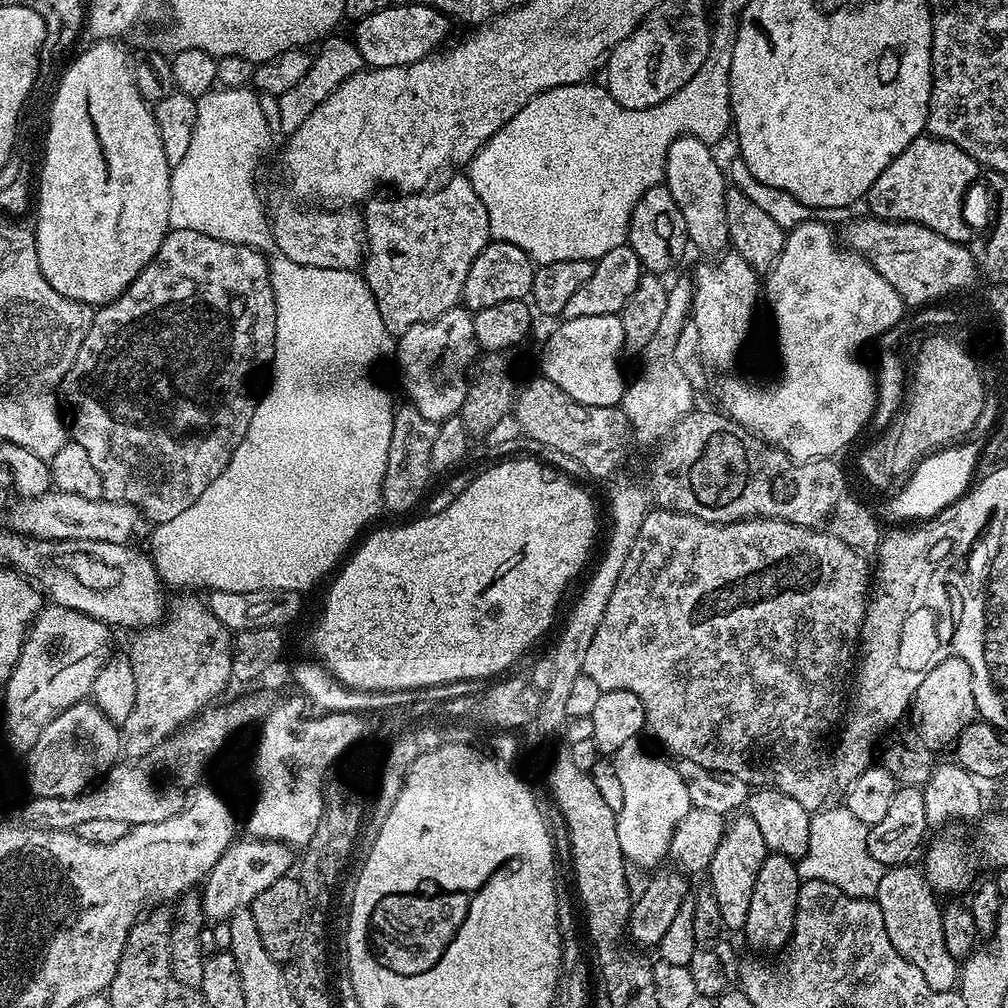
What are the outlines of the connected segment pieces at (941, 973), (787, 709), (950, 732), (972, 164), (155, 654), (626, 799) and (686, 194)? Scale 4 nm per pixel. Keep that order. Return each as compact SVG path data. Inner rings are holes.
M911 863L899 865L904 872L904 938L900 936L900 942L894 942L894 946L898 950L898 954L902 954L902 958L909 960L914 966L918 966L918 970L922 973L922 978L926 978L926 986L930 986L934 990L942 990L943 992L951 992L958 984L958 962L950 954L950 950L946 950L946 942L942 935L942 904L937 893L932 891L925 879L923 871L919 867L914 868Z
M657 507L649 511L630 554L626 554L622 574L618 574L618 582L614 582L614 594L610 594L610 602L606 602L606 614L602 614L598 634L594 634L590 650L586 650L583 675L594 678L601 692L630 690L638 694L638 698L642 698L647 731L652 731L653 738L662 747L669 748L676 758L735 774L752 788L782 790L782 794L790 794L790 798L795 798L811 814L829 803L828 795L834 785L834 752L830 744L828 748L828 739L831 736L833 739L846 712L844 691L850 688L854 657L861 643L860 631L868 615L869 599L869 561L829 532L803 528L801 524L775 518L749 518L735 520L733 524L715 524L685 512Z
M959 654L945 655L926 674L914 697L915 710L921 726L924 727L923 735L933 736L936 740L955 741L977 719L972 671Z
M922 134L882 170L878 182L870 186L866 197L867 210L879 220L907 221L921 224L942 238L950 238L959 244L968 244L974 232L964 221L964 195L976 180L978 165L966 150L954 146L954 142L939 140L936 136Z
M176 596L167 601L166 611L163 619L159 624L153 624L150 628L141 628L135 633L136 636L132 640L132 645L126 649L126 655L130 666L134 666L134 682L138 685L138 694L134 698L134 710L130 710L130 718L126 718L122 725L122 748L125 753L128 752L132 756L148 756L152 751L159 749L164 741L172 736L179 728L183 728L193 718L200 715L213 703L211 701L223 690L232 680L232 641L233 633L228 631L226 626L222 626L222 622L218 622L218 618L214 618L214 614L209 610L207 603L203 599L200 600L196 596Z
M633 742L622 746L614 756L616 773L622 782L622 810L616 813L618 846L622 846L622 854L629 865L650 868L669 855L674 830L678 822L686 818L692 803L676 764L667 764L662 757L638 745Z
M678 136L676 139L670 142L670 150L666 154L666 166L664 167L664 178L663 183L670 190L670 194L674 198L676 203L675 211L678 211L682 214L682 218L686 218L686 230L688 231L688 243L693 249L697 248L700 252L716 252L712 254L720 254L729 247L728 243L728 227L726 226L726 198L728 197L729 185L726 183L726 172L725 169L720 166L719 162L712 157L712 152L705 141L694 138L693 136Z

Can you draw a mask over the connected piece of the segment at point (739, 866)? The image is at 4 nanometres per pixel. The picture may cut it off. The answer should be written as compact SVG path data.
M736 814L727 821L714 858L706 869L707 883L712 885L718 907L722 913L725 929L743 930L746 926L746 914L750 914L750 898L754 895L754 882L758 882L758 870L769 856L766 841L758 831L758 822L747 814Z

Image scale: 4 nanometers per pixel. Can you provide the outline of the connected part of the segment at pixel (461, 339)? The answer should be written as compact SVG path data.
M463 306L446 310L430 322L410 326L399 333L394 348L400 384L409 396L411 407L430 418L437 426L452 416L459 416L464 401L466 377L478 359L473 313Z

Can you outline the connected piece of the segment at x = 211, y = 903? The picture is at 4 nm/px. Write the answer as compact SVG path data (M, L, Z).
M259 838L245 839L245 844L240 842L233 843L232 847L225 852L216 865L212 867L206 879L203 881L203 913L205 917L212 918L215 912L231 913L237 907L236 880L241 880L240 888L247 894L255 894L267 884L272 884L281 874L287 873L288 868L293 867L294 856L292 856L287 847L281 844L279 840L262 840Z

